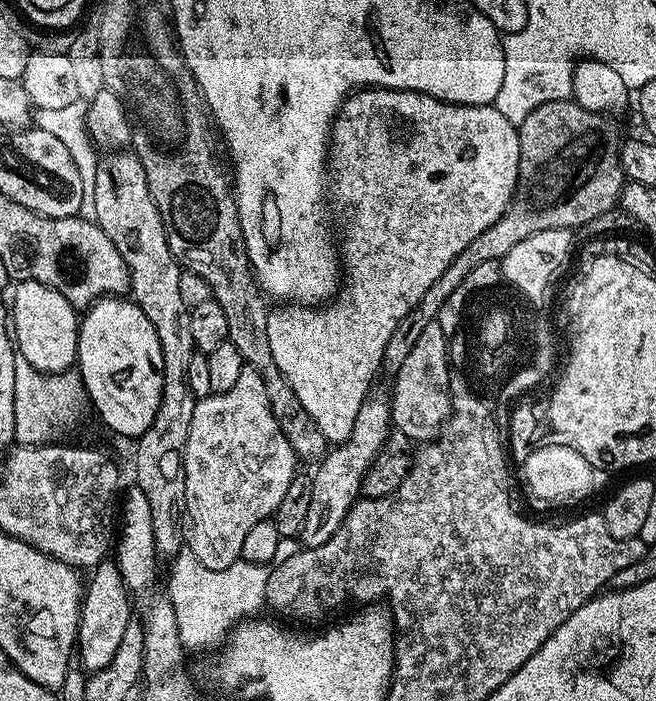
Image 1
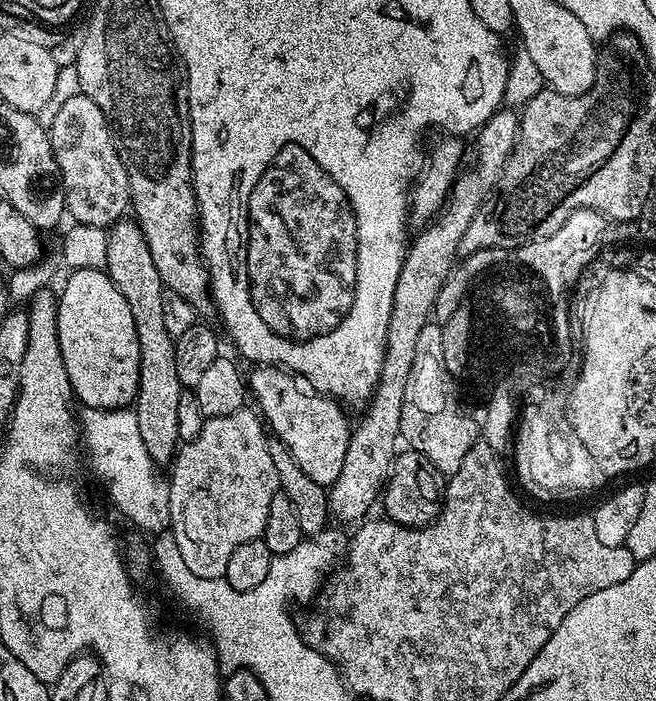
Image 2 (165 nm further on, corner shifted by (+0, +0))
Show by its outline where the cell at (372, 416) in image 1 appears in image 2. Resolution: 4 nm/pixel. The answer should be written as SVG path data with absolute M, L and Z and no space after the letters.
M497 110L475 133L476 161L472 168L459 173L443 210L408 245L398 286L394 288L394 306L390 312L390 326L386 330L386 350L380 377L372 399L363 409L364 417L357 424L355 421L351 429L342 474L338 474L336 481L327 489L328 510L333 521L341 520L344 524L352 525L363 521L369 515L367 512L371 510L372 503L375 500L377 503L381 495L392 462L396 459L396 440L398 444L401 439L402 398L406 398L406 378L410 378L410 369L414 366L414 353L422 326L433 319L438 290L442 290L446 278L458 263L458 244L462 242L474 214L485 207L486 201L493 195L519 136L519 115L512 110Z

